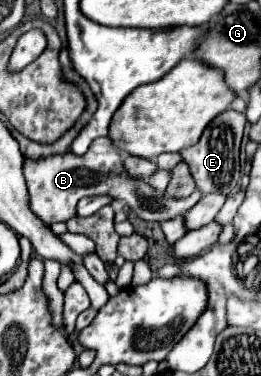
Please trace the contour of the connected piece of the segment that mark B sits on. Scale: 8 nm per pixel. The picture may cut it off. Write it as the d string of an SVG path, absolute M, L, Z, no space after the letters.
M108 136L96 138L84 156L66 152L38 160L24 158L22 170L28 186L28 206L46 224L66 222L76 216L76 202L84 196L110 196L114 200L122 200L138 218L146 222L164 222L182 216L202 198L198 190L194 190L186 198L172 198L166 194L158 194L146 180L132 178L124 170L120 150L112 146Z

